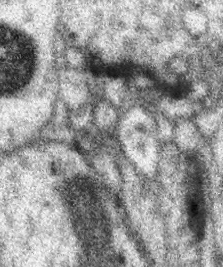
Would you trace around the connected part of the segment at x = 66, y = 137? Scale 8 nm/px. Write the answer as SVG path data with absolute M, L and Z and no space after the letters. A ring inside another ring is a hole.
M57 99L53 112L45 126L39 131L39 142L57 142L75 144L77 136L80 135L68 120L66 105L61 99Z

